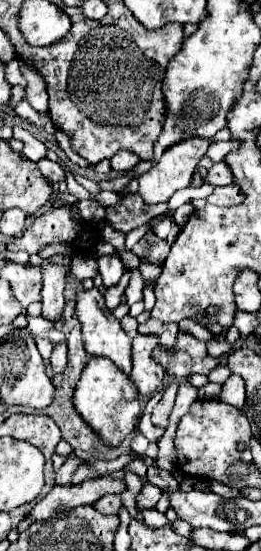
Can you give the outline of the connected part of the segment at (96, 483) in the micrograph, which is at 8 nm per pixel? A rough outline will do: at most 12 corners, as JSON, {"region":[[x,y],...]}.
{"region":[[114,477],[80,485],[54,485],[36,503],[18,531],[68,511],[92,505],[106,493],[120,495],[126,485]]}

